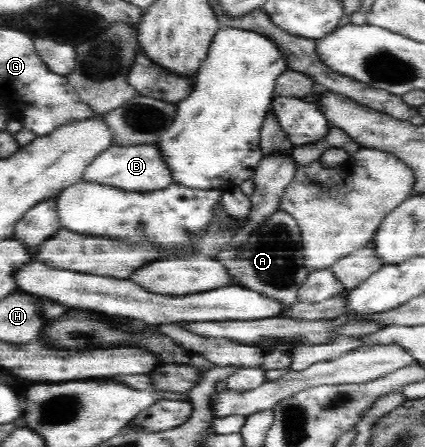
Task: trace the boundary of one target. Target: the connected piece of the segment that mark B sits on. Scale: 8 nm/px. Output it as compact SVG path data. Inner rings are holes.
M156 144L113 145L100 153L85 168L82 179L96 184L111 184L116 188L129 192L154 192L165 189L173 183L163 156L159 155Z

